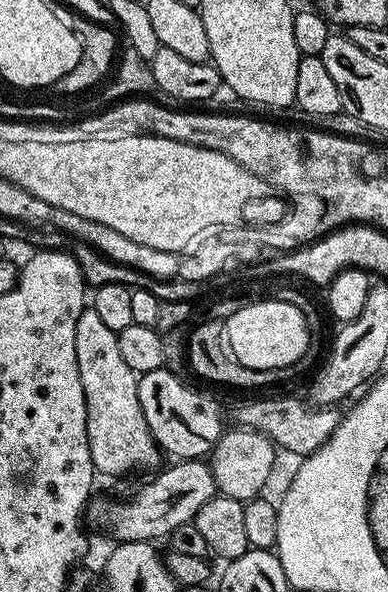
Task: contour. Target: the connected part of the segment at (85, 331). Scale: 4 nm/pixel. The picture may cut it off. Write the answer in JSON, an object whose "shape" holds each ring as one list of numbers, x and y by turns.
{"shape":[[91,309,82,311,75,325,75,357,79,365,79,381,83,381,87,441,94,468,100,474,102,471,105,475,125,475,128,471,155,466,159,448,147,425,147,417,143,417,143,405,139,405,138,372,123,361,117,332,107,329,99,313]]}

